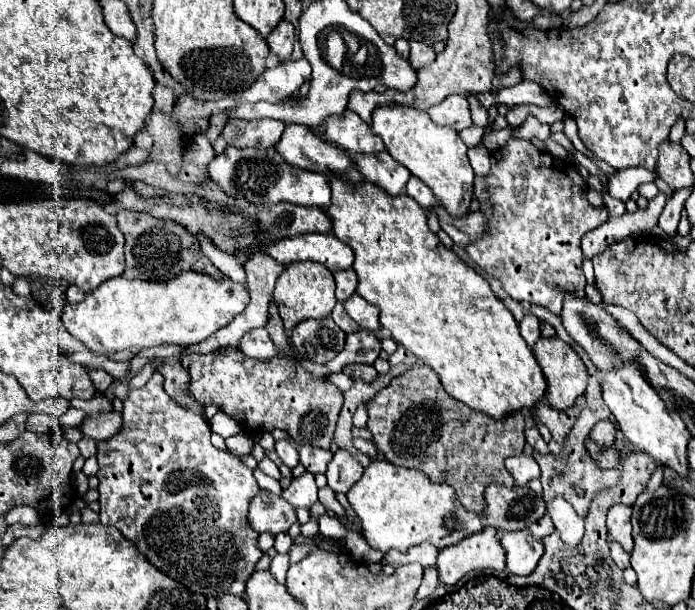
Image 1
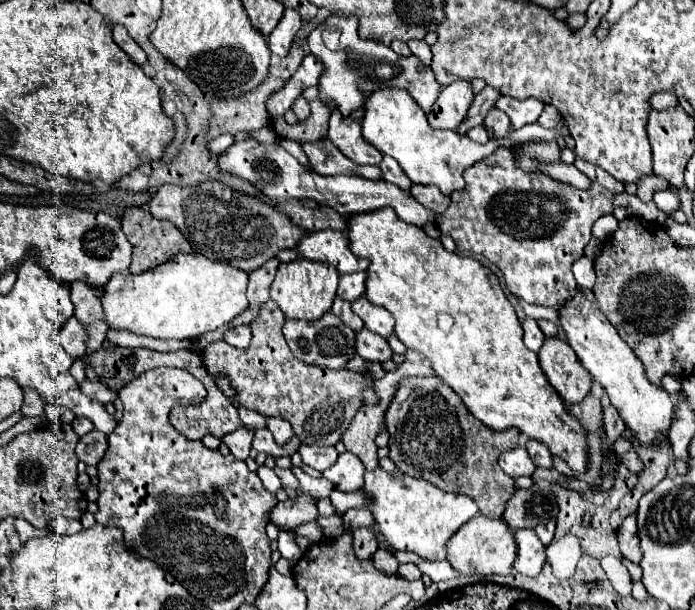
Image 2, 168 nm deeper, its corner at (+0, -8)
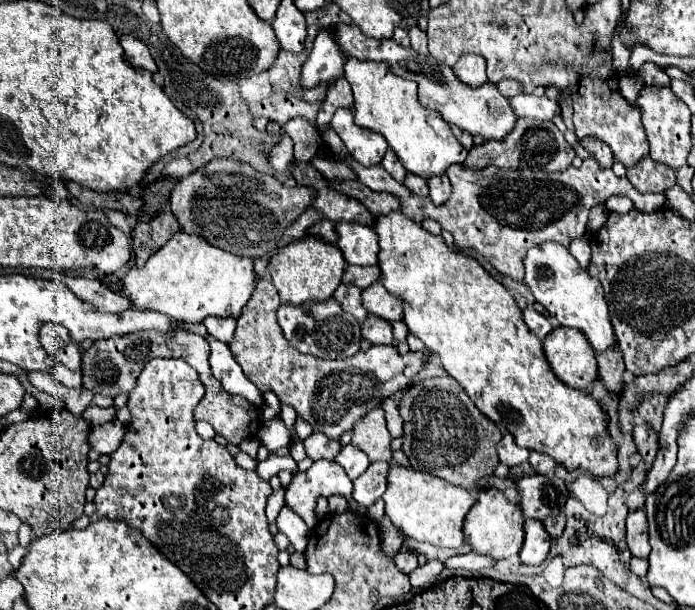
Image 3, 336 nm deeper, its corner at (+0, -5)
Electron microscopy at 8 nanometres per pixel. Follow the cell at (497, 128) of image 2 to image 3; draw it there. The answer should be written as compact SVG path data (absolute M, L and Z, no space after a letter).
M335 25L335 33L339 39L339 45L343 51L347 51L347 57L359 57L359 59L371 59L371 61L387 61L391 63L391 71L403 79L411 79L419 85L419 99L423 105L443 113L443 119L451 125L457 125L471 135L481 135L485 139L495 139L503 141L511 131L517 121L517 115L509 103L507 97L503 97L497 89L495 83L487 81L481 87L469 87L465 85L451 67L441 65L425 55L419 55L411 47L405 49L397 45L393 39L369 39L365 37L359 27L353 25Z

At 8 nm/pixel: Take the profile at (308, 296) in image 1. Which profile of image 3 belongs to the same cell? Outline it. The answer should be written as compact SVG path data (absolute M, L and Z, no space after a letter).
M303 235L297 241L291 241L283 247L279 247L267 265L267 271L271 275L273 285L277 287L281 299L291 305L299 305L305 301L325 301L333 295L333 291L339 287L343 271L345 271L345 259L337 245L325 243L317 235Z

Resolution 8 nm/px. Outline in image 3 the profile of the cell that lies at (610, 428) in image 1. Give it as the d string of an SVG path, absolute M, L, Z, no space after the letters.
M615 345L603 353L597 353L597 363L599 363L599 379L607 383L609 391L619 391L619 387L623 385L623 373L625 373L619 347Z

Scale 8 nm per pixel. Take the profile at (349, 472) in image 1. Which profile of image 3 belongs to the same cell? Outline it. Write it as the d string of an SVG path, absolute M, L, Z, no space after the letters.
M345 445L341 449L341 453L335 457L335 461L345 469L345 473L351 477L351 479L357 479L361 473L365 473L365 469L369 467L369 459L367 455L355 447L355 445Z

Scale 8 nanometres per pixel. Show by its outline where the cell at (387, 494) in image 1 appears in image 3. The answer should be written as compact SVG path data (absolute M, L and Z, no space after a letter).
M393 465L387 475L387 491L383 495L385 501L385 513L397 525L403 529L403 533L415 541L431 543L435 547L447 549L447 547L463 547L465 535L463 535L463 521L469 509L475 505L477 497L475 493L457 487L445 479L439 479L435 475L415 471L413 467L401 467Z

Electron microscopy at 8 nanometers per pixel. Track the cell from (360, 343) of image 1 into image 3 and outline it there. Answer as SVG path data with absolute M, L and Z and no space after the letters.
M367 315L367 319L361 323L363 337L369 339L373 345L389 345L393 343L393 327L389 321L377 317L377 315Z

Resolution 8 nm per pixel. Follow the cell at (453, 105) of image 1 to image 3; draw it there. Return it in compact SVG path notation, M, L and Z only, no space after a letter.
M465 53L461 55L463 59L459 59L453 69L459 75L459 79L463 79L463 83L471 85L471 87L479 87L479 83L487 81L485 75L485 59L481 55L475 53Z

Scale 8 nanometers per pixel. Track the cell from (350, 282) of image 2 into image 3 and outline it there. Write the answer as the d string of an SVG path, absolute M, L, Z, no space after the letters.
M347 265L343 281L345 283L355 283L361 289L367 289L371 283L375 283L381 277L381 269L377 265L371 267L355 267L355 265Z

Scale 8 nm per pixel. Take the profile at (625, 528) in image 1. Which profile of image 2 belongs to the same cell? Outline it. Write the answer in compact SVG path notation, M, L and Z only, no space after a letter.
M635 514L627 516L627 518L621 522L621 526L619 526L619 530L617 530L617 540L619 540L619 548L621 548L621 552L623 552L625 558L629 558L631 562L639 562L639 560L641 560Z

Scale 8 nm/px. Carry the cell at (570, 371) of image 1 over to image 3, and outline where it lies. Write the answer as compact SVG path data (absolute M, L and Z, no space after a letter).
M555 327L543 343L553 373L565 385L585 391L599 377L595 351L579 329Z

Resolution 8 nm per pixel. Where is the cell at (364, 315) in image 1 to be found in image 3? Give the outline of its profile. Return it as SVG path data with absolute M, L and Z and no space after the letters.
M375 281L371 287L363 289L363 303L369 313L383 315L383 319L391 323L403 317L403 301L389 293L381 281Z

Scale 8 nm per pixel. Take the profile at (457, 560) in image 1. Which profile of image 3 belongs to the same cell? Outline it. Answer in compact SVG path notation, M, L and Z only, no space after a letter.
M481 489L479 491L479 499L477 503L471 507L471 511L467 513L465 519L465 535L467 535L467 543L473 545L473 549L477 553L483 555L491 555L495 559L509 559L519 555L521 547L523 547L523 511L519 509L519 505L509 503L507 497L497 491L497 489Z

